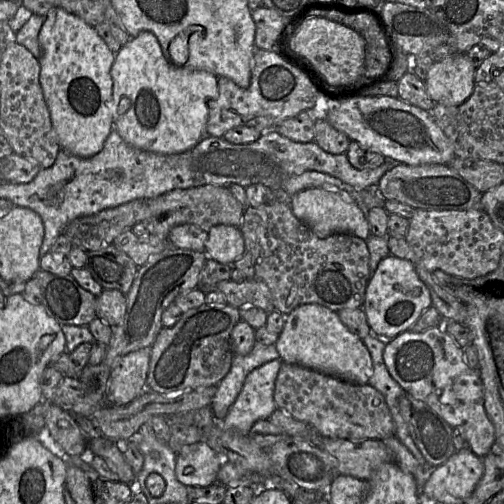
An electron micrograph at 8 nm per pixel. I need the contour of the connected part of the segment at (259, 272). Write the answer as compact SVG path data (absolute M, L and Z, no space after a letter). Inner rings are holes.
M275 197L273 202L246 207L239 229L246 252L253 257L255 278L269 288L275 311L287 315L304 304L319 304L334 312L362 308L370 279L370 254L364 239L352 234L320 238Z

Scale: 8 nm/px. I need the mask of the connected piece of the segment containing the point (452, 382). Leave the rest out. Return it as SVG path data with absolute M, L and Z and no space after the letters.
M443 320L438 326L423 332L405 331L387 341L383 360L391 377L415 399L424 402L451 427L461 433L469 448L480 458L491 453L495 444L495 430L484 408L484 391L479 370L471 369L464 360L463 349L444 330Z

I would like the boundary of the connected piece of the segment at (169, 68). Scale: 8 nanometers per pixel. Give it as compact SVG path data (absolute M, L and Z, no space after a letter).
M142 31L121 47L115 54L111 77L113 129L129 145L158 154L177 154L210 136L205 131L208 102L218 95L218 77L169 62L151 32Z

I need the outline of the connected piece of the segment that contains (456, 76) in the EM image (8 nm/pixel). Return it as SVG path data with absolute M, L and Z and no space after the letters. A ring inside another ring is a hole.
M465 53L434 62L425 81L430 98L448 106L464 103L476 85L476 68L477 65Z

